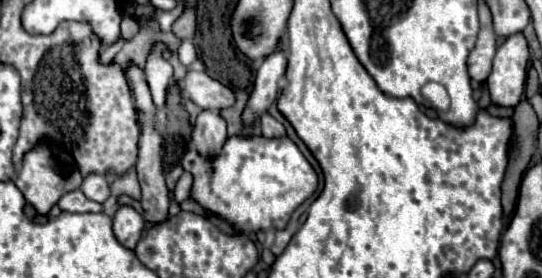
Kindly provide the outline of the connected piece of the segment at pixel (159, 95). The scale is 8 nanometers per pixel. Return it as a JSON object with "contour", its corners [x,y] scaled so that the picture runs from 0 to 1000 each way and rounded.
{"contour":[[[290,147],[286,169],[275,183],[271,227],[268,227],[268,277],[275,299],[279,342],[286,356],[286,378],[293,392],[301,392],[304,378],[304,327],[319,284],[319,241],[315,227],[308,227],[308,212],[301,212],[301,183],[304,183],[301,147]]]}

